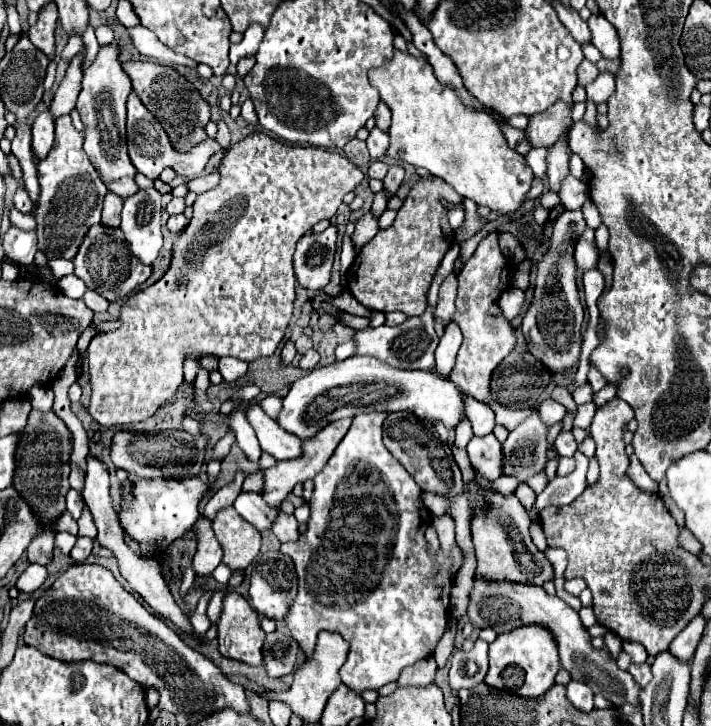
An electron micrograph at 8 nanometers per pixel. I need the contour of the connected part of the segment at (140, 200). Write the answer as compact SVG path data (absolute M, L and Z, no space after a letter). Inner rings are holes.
M155 188L139 190L123 206L121 232L129 250L143 264L151 266L163 246L161 236L161 194Z

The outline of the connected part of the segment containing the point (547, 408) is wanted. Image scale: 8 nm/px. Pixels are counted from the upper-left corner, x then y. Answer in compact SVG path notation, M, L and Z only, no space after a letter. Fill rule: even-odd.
M547 398L545 402L541 402L539 404L539 412L541 412L541 418L545 420L545 424L555 424L555 422L559 422L565 414L567 414L567 410L565 410L565 406L561 406L559 402L555 402L553 398Z

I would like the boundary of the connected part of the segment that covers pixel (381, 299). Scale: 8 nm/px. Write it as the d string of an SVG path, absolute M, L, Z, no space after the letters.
M427 176L421 178L409 192L407 200L403 202L401 210L397 212L395 222L387 230L379 230L377 236L367 242L361 250L361 254L355 258L355 262L349 268L349 290L351 294L359 300L369 310L377 312L393 312L399 310L405 316L421 316L427 308L425 294L433 282L433 272L441 264L447 248L453 244L453 230L447 222L447 210L441 204L441 198L459 198L459 194L445 182L439 180L437 176Z

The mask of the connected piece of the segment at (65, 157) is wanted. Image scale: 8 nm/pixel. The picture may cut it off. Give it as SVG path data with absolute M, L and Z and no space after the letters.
M69 114L55 120L55 144L45 160L37 166L39 180L39 200L33 204L33 218L37 220L37 248L49 258L73 260L83 236L91 226L101 220L103 198L107 188L103 186L99 174L89 162L83 150L83 134L77 132L71 124Z

